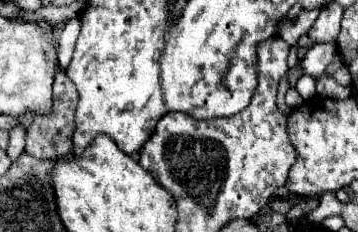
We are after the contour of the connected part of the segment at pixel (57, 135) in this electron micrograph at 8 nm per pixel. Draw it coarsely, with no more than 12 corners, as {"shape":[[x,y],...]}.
{"shape":[[54,76],[50,114],[32,114],[26,154],[44,160],[72,150],[78,90]]}

